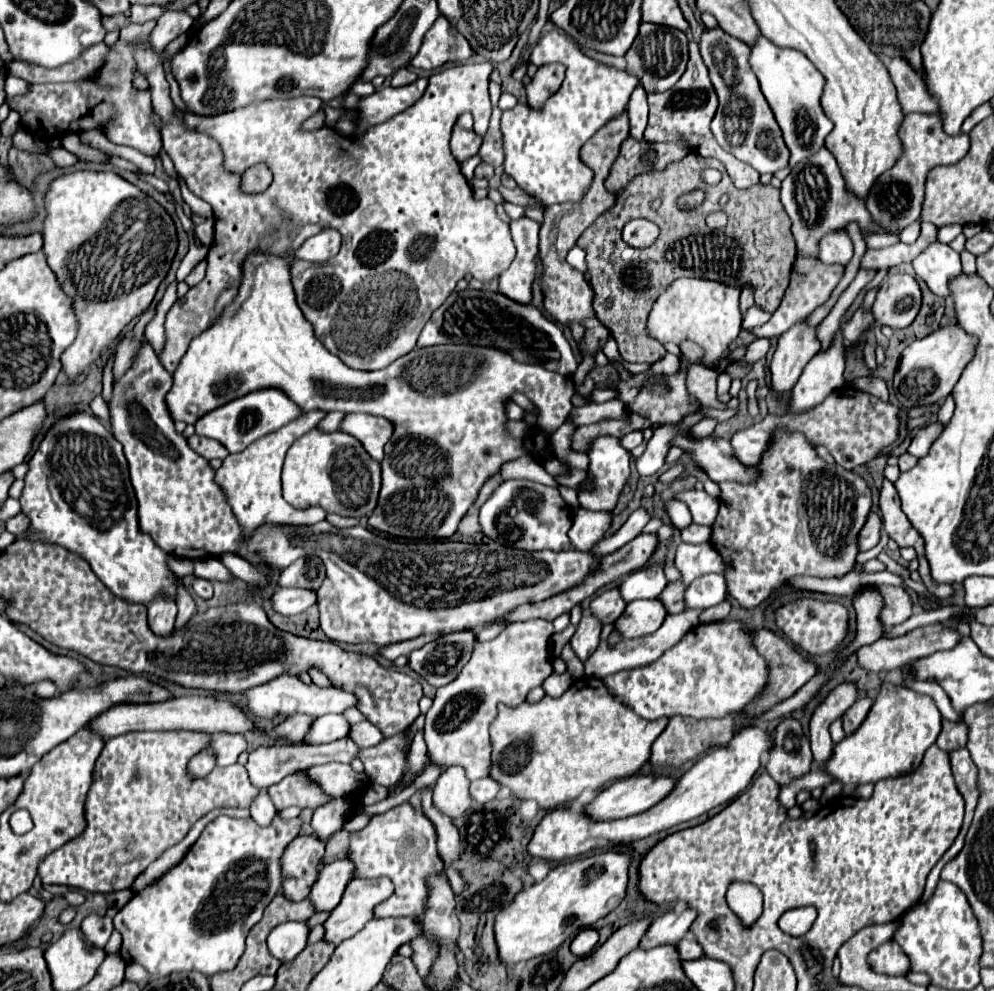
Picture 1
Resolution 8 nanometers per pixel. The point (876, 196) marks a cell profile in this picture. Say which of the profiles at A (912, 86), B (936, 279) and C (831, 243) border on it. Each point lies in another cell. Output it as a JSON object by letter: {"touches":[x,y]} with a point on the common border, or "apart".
{"A":{"touches":[921,113]},"B":"apart","C":"apart"}

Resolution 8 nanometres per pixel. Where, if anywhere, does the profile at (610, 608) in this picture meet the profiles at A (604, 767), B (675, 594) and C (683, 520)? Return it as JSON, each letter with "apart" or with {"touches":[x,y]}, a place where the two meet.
{"A":"apart","B":"apart","C":"apart"}

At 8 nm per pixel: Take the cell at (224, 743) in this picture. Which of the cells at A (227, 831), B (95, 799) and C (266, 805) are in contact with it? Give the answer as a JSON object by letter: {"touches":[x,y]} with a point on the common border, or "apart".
{"A":"apart","B":{"touches":[226,766]},"C":"apart"}

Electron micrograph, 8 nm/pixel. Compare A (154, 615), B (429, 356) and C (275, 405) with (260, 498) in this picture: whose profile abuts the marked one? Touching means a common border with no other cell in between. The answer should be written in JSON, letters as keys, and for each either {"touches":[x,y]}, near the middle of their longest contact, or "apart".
{"A":"apart","B":{"touches":[314,409]},"C":{"touches":[265,435]}}

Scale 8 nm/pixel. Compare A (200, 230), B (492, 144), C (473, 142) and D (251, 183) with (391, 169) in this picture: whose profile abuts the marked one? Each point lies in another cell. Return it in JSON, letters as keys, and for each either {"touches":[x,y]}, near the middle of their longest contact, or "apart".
{"A":{"touches":[214,231]},"B":{"touches":[488,122]},"C":{"touches":[450,147]},"D":{"touches":[250,167]}}

